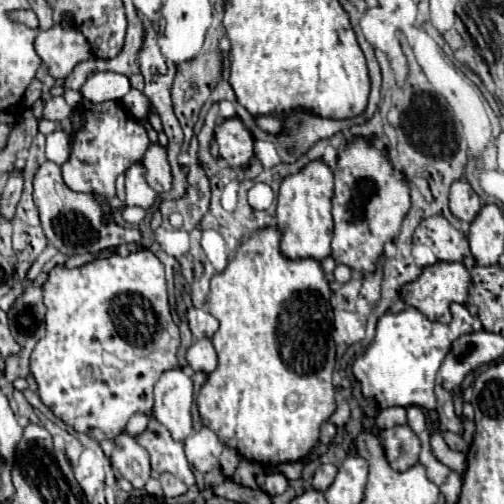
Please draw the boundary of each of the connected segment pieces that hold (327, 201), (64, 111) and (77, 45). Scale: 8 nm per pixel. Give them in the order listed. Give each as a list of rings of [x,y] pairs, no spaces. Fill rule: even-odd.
[[[323,160],[309,162],[303,170],[293,176],[283,178],[277,196],[277,228],[281,232],[281,252],[289,260],[313,258],[321,262],[331,256],[333,238],[333,218],[331,218],[331,198],[333,198],[333,172]]]
[[[53,96],[45,102],[45,110],[43,110],[43,118],[51,120],[51,122],[61,122],[65,118],[69,118],[73,114],[73,108],[65,102],[63,96]]]
[[[55,24],[49,30],[41,30],[35,40],[35,50],[53,78],[67,78],[71,70],[91,58],[91,48],[85,36],[77,28],[65,28]]]

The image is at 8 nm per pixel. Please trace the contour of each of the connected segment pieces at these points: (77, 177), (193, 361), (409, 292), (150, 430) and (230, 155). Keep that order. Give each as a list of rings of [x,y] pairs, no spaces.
[[[83,98],[79,114],[83,118],[83,128],[73,134],[71,158],[63,164],[63,180],[75,192],[99,192],[107,198],[115,198],[115,180],[133,162],[141,162],[145,150],[149,148],[147,130],[129,116],[117,100],[93,104]]]
[[[209,338],[197,340],[189,350],[187,350],[187,362],[195,372],[205,372],[211,374],[217,368],[217,354]]]
[[[437,262],[433,266],[423,268],[421,276],[417,280],[413,280],[413,284],[405,284],[405,288],[401,288],[401,298],[403,298],[403,302],[407,306],[417,308],[429,320],[449,322],[451,320],[449,306],[453,302],[457,302],[457,304],[465,304],[467,302],[469,284],[471,284],[469,272],[467,272],[467,268],[461,262]]]
[[[149,418],[149,426],[145,428],[145,432],[137,434],[135,440],[149,452],[151,468],[155,472],[159,472],[159,474],[169,472],[169,474],[177,476],[179,480],[183,480],[187,486],[195,484],[193,470],[183,452],[183,444],[175,442],[169,436],[169,432],[165,432],[165,428],[161,428],[161,424],[157,424],[157,420]]]
[[[229,118],[215,128],[215,142],[219,146],[219,156],[231,168],[247,168],[253,158],[253,136],[243,126],[241,120]]]

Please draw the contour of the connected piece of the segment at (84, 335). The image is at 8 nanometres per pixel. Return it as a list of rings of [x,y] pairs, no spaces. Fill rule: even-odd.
[[[141,248],[129,256],[113,254],[79,268],[57,264],[49,270],[49,278],[43,284],[43,302],[47,308],[47,332],[31,354],[31,374],[39,386],[41,402],[75,432],[83,432],[99,442],[121,434],[135,412],[149,416],[153,386],[163,372],[177,368],[179,348],[179,328],[171,318],[165,270],[157,256]]]

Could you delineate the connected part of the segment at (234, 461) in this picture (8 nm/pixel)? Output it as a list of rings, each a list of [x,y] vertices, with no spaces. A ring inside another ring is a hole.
[[[225,448],[225,450],[223,450],[223,454],[221,454],[219,464],[221,464],[221,468],[223,468],[223,472],[225,472],[225,474],[233,474],[233,472],[235,472],[235,468],[237,468],[237,464],[239,464],[241,460],[243,460],[243,458],[239,456],[239,452],[237,452],[237,450],[233,450],[233,448]]]

